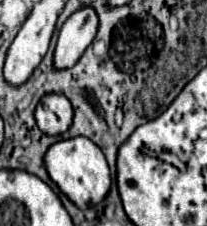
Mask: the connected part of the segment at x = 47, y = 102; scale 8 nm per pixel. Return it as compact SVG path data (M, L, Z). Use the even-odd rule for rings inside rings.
M45 93L35 107L35 121L47 135L65 133L73 119L73 107L61 93Z

